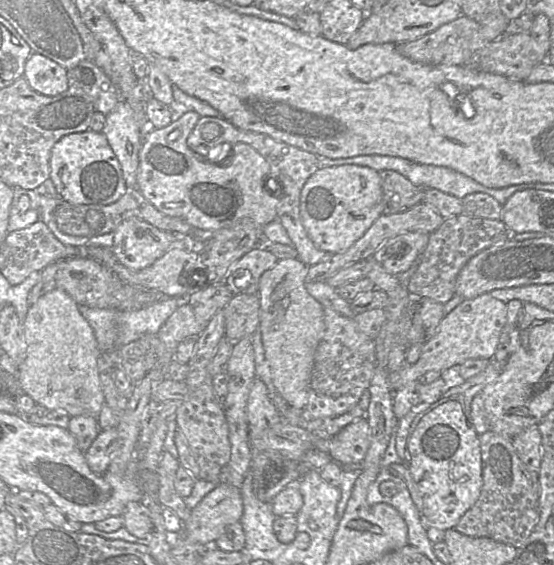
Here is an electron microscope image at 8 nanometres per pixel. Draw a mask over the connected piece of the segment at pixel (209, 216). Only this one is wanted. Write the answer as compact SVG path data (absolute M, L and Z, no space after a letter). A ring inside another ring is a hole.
M188 111L165 128L148 127L139 152L136 188L161 213L181 218L207 234L223 228L232 228L244 219L250 219L255 226L263 229L277 219L277 207L281 202L281 186L269 177L268 162L255 149L244 143L236 143L232 147L232 155L224 165L196 154L188 147L187 140L199 119L198 113ZM176 130L180 131L180 136L176 141L169 142L169 134Z

